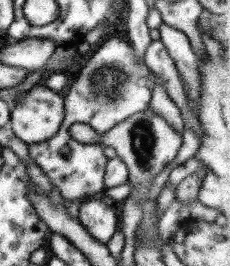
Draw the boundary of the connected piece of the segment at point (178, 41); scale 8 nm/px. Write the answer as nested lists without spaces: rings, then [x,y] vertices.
[[[166,23],[159,26],[160,38],[167,48],[168,55],[174,61],[182,80],[189,88],[188,94],[196,103],[199,110],[199,90],[200,90],[200,57],[192,51],[192,44],[188,41],[188,36]]]

